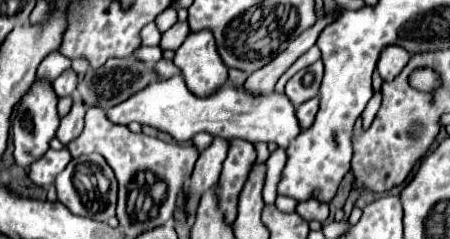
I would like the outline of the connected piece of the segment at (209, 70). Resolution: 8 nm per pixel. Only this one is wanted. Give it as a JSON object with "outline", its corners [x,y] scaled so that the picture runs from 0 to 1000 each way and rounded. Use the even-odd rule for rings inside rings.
{"outline":[[[462,121],[422,138],[413,172],[400,188],[400,205],[391,213],[387,264],[404,289],[409,339],[413,356],[422,356],[422,372],[431,372],[431,389],[476,389],[484,356],[498,356],[507,339],[507,280],[484,238],[476,146]]]}

